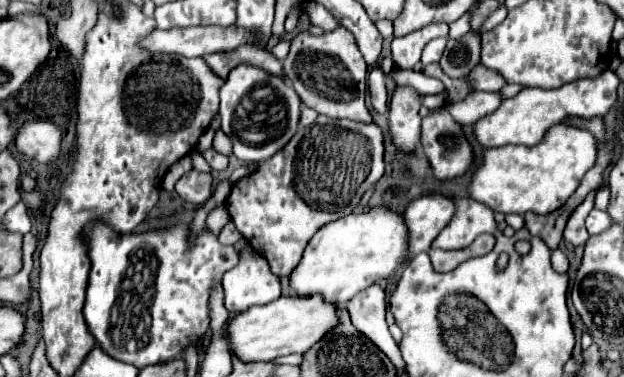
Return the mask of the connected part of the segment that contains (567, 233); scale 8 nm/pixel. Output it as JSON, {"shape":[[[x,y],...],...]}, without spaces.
{"shape":[[[594,191],[582,201],[582,205],[576,207],[576,211],[574,211],[574,213],[570,215],[570,219],[568,219],[568,225],[566,225],[566,229],[564,229],[564,239],[566,239],[568,243],[572,243],[574,247],[584,245],[584,243],[588,241],[588,231],[586,231],[586,227],[584,227],[584,219],[586,219],[588,213],[592,211],[592,207],[594,207]]]}

